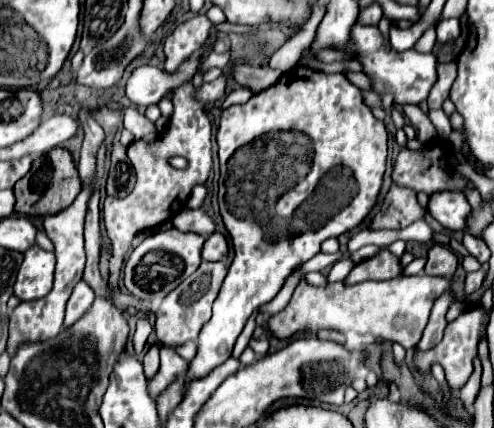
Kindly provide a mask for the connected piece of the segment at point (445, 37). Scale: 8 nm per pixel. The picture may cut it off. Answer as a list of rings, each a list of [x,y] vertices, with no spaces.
[[[456,18],[452,20],[442,20],[438,26],[436,26],[436,32],[438,32],[438,42],[452,42],[460,36],[460,22]]]

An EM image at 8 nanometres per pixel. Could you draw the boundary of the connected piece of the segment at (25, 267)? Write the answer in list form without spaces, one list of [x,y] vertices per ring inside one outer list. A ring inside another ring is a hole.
[[[38,244],[24,252],[24,262],[18,270],[14,294],[20,300],[36,300],[48,294],[54,280],[54,252],[42,250]]]

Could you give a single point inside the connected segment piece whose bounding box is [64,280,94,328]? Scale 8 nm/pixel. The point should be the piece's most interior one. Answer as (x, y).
(83, 296)

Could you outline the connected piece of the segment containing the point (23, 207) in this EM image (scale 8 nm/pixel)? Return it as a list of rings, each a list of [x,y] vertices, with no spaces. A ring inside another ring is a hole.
[[[54,148],[46,156],[36,158],[32,172],[28,172],[24,176],[24,180],[20,180],[20,184],[16,182],[16,186],[14,186],[16,212],[24,214],[24,216],[56,214],[56,212],[68,208],[80,190],[82,190],[82,182],[78,178],[78,172],[76,172],[76,166],[72,162],[70,152],[66,148]]]

